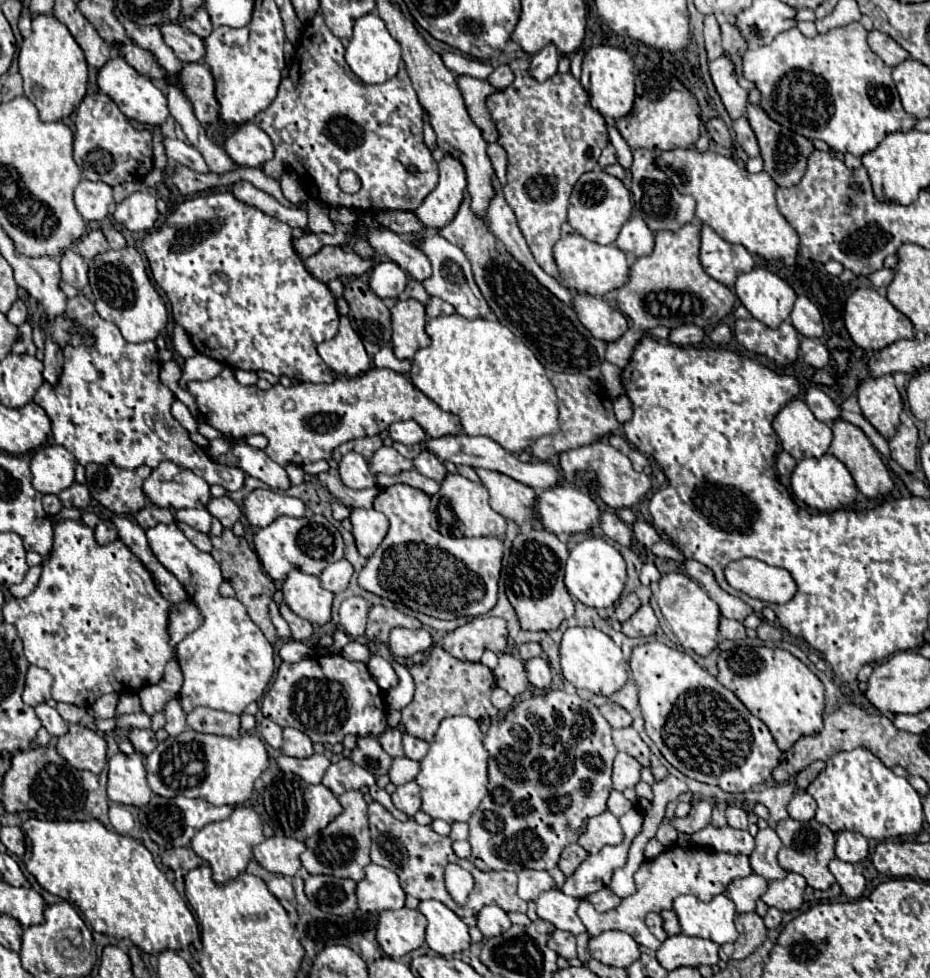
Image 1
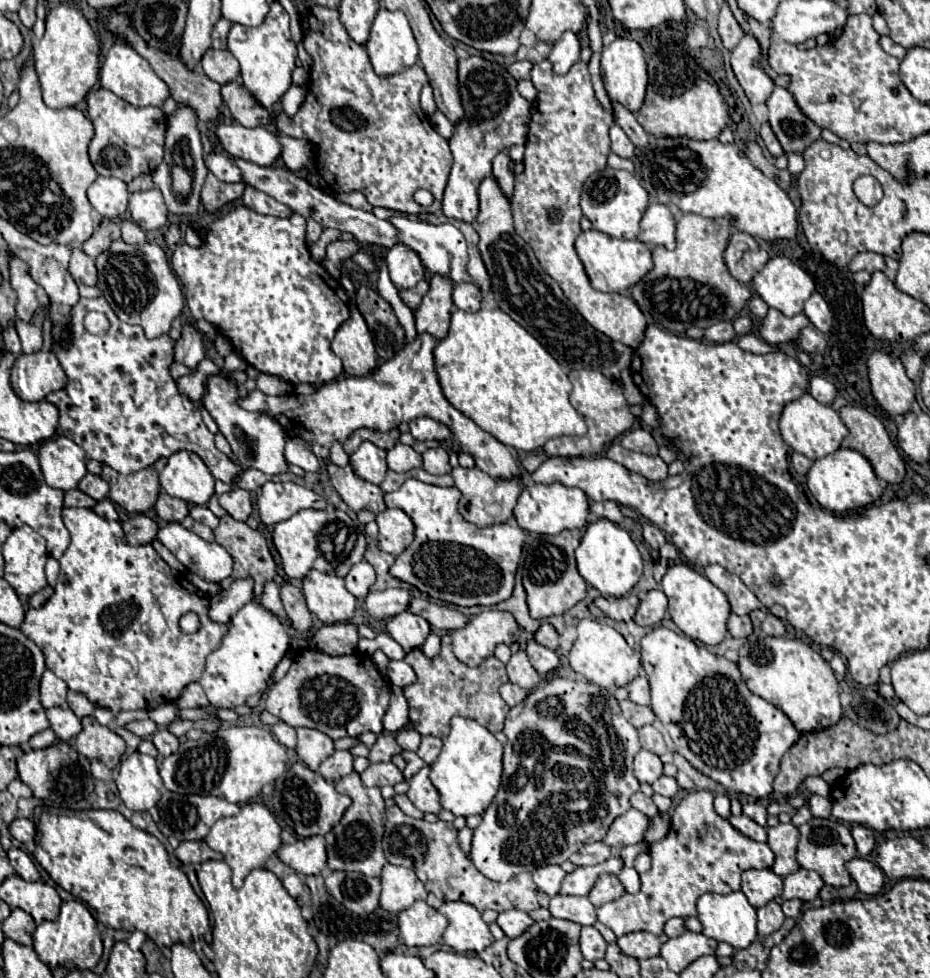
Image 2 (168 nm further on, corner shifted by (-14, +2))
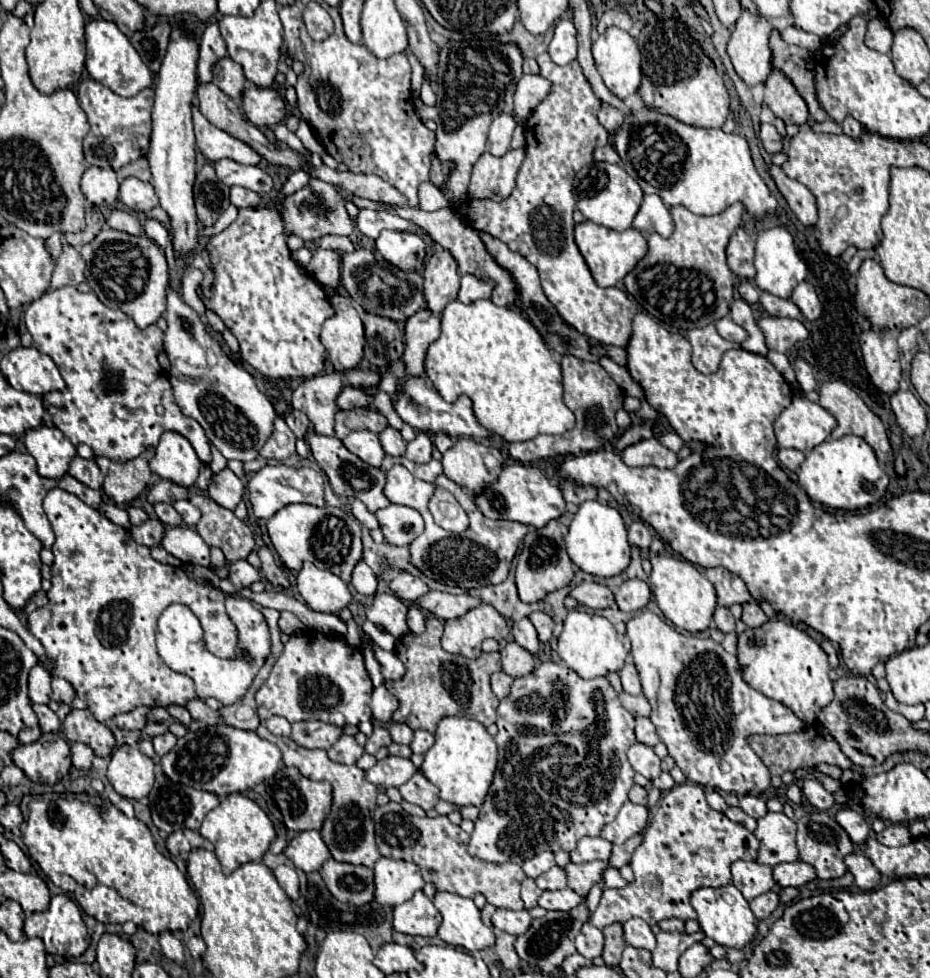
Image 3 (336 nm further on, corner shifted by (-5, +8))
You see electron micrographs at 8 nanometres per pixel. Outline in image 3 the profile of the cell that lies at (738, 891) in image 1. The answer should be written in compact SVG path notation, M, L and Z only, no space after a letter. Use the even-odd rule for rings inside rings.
M738 860L732 864L732 884L742 892L746 900L752 900L774 886L772 868L758 862Z

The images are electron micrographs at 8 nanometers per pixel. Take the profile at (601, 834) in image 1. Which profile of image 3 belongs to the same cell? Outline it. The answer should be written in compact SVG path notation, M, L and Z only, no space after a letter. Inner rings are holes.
M626 802L616 820L606 824L602 828L602 838L612 842L612 844L624 844L630 836L634 834L640 834L648 824L648 810L646 806L640 806L640 804L634 804L634 802Z

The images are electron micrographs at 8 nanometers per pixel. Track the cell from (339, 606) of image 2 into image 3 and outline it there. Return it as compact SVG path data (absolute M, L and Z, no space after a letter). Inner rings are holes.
M306 562L306 566L298 572L296 582L300 596L314 612L338 614L352 600L352 594L342 578L328 570L316 568L312 562Z

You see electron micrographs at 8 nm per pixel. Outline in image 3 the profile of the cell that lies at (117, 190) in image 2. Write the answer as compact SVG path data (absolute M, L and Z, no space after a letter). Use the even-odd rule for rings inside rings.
M90 166L82 176L82 192L96 206L112 206L118 198L116 172Z

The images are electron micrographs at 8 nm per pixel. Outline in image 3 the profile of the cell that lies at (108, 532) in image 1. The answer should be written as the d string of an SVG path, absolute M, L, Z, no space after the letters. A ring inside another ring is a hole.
M150 518L148 522L144 522L142 526L132 526L130 528L130 534L132 538L142 544L142 546L160 546L162 544L162 534L164 534L164 526L160 520L156 518Z

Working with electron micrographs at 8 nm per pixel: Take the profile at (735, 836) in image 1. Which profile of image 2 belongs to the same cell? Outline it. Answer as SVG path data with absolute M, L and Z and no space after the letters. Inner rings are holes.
M741 814L741 816L731 816L731 818L729 818L729 824L731 824L735 830L739 830L743 836L747 836L747 838L751 838L751 840L755 840L755 842L765 842L765 840L767 840L767 828L759 826L759 824L753 822L751 818L747 818L745 814Z

